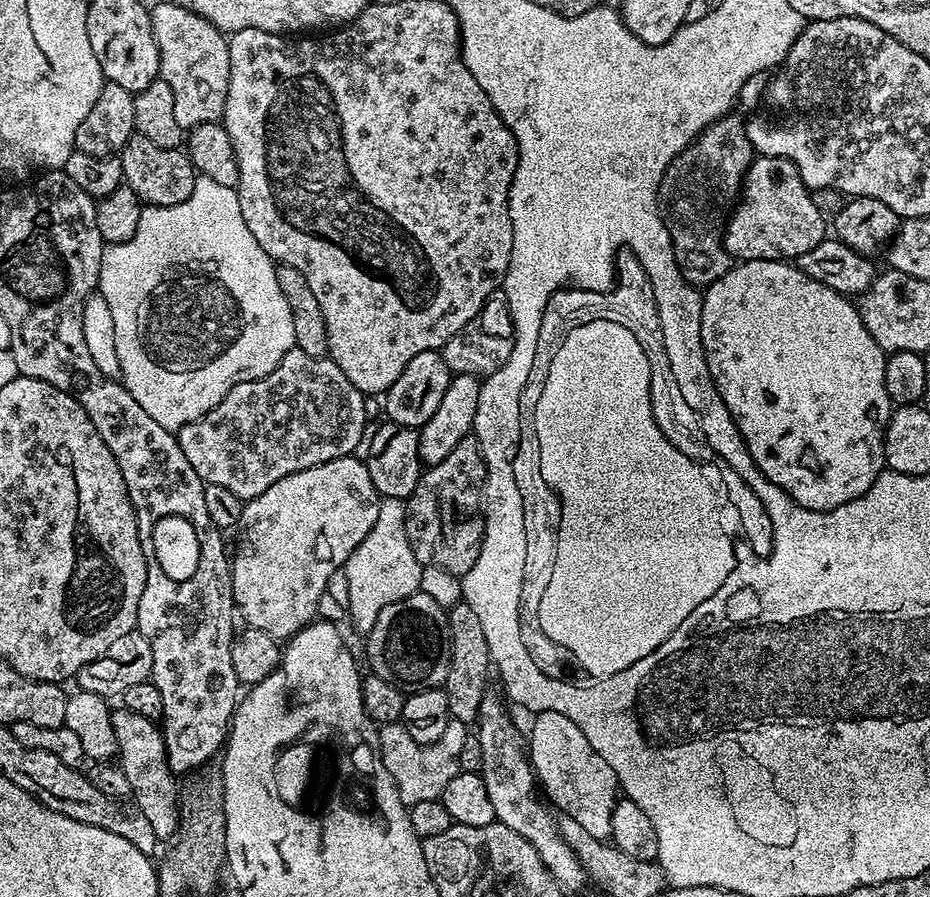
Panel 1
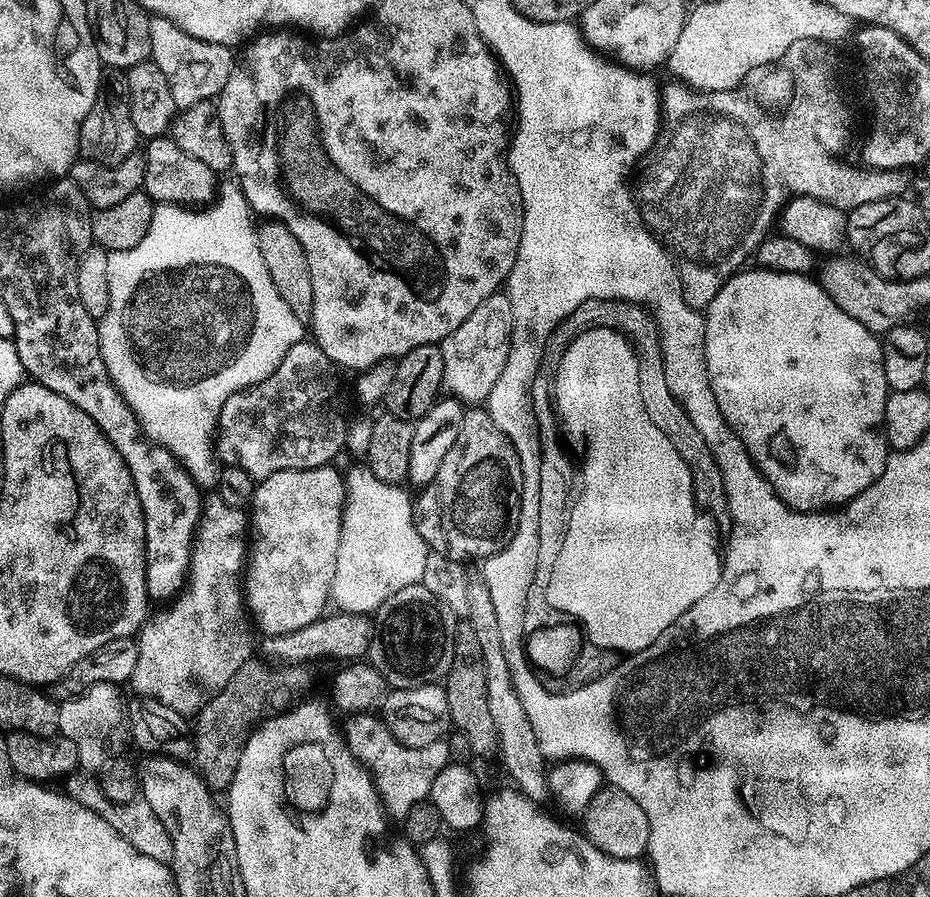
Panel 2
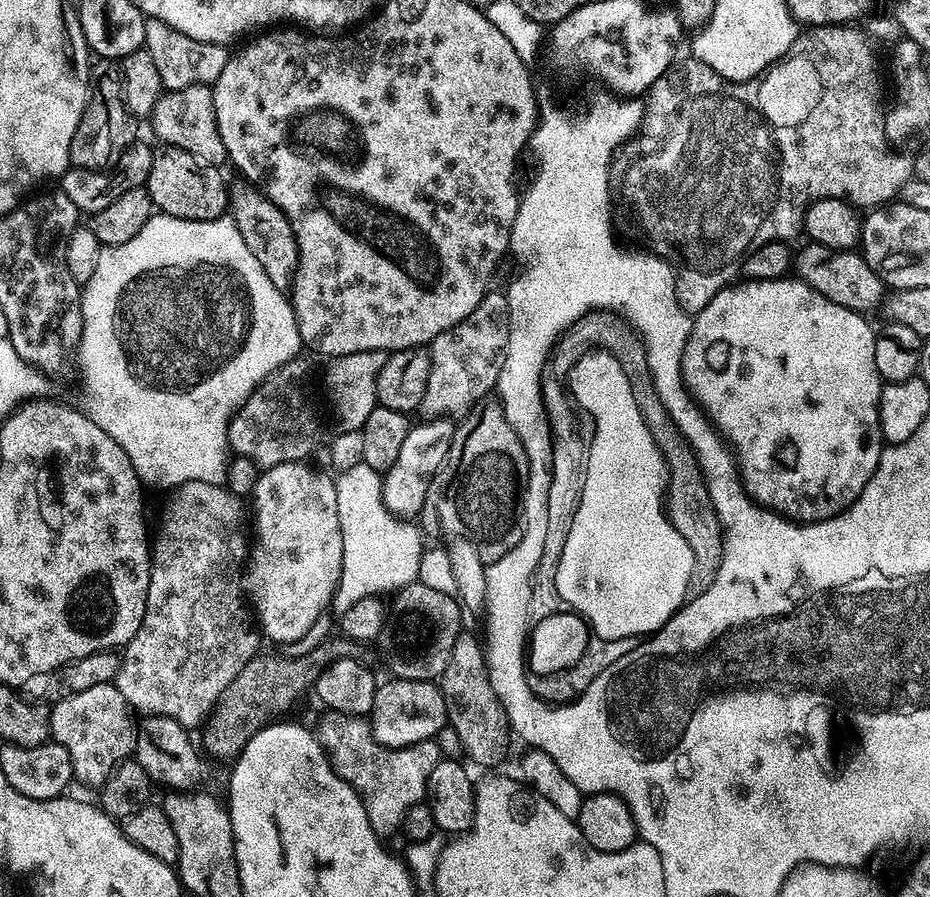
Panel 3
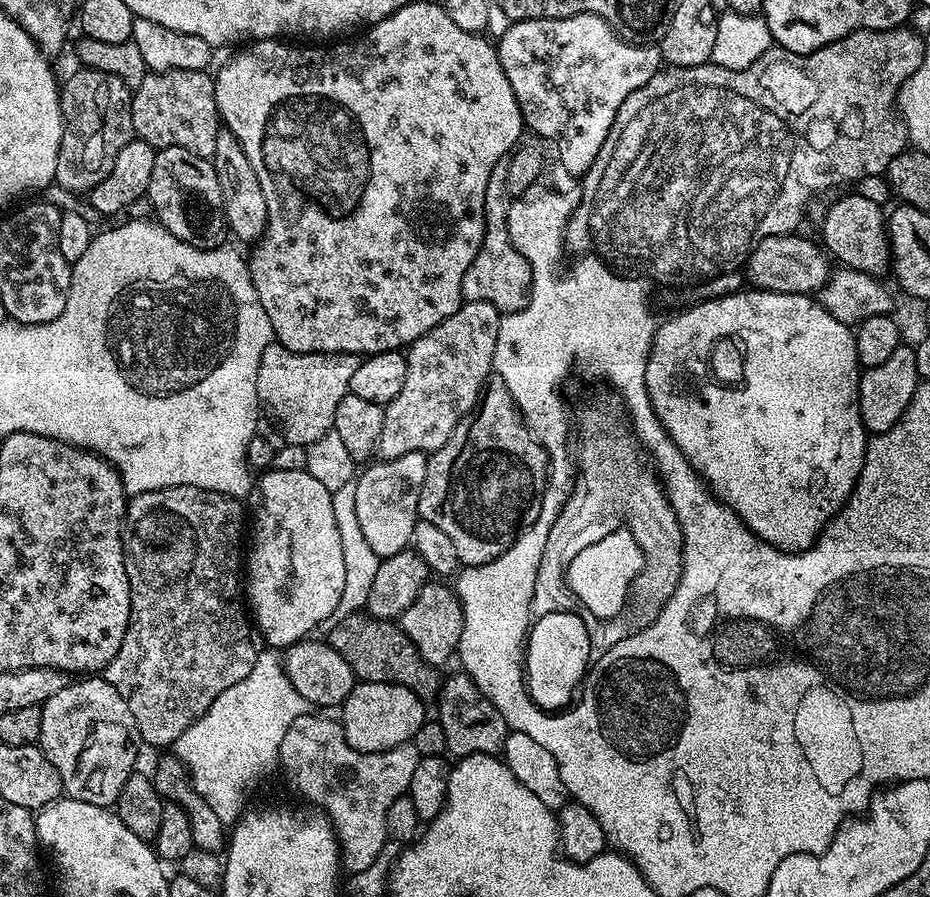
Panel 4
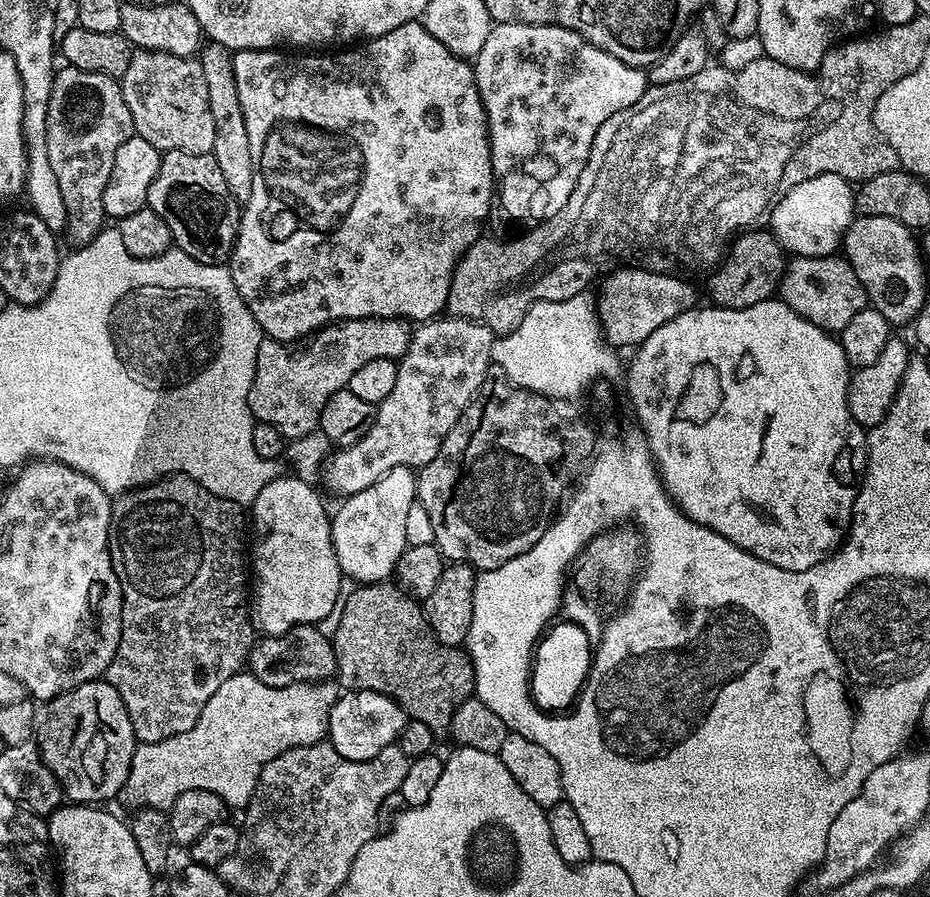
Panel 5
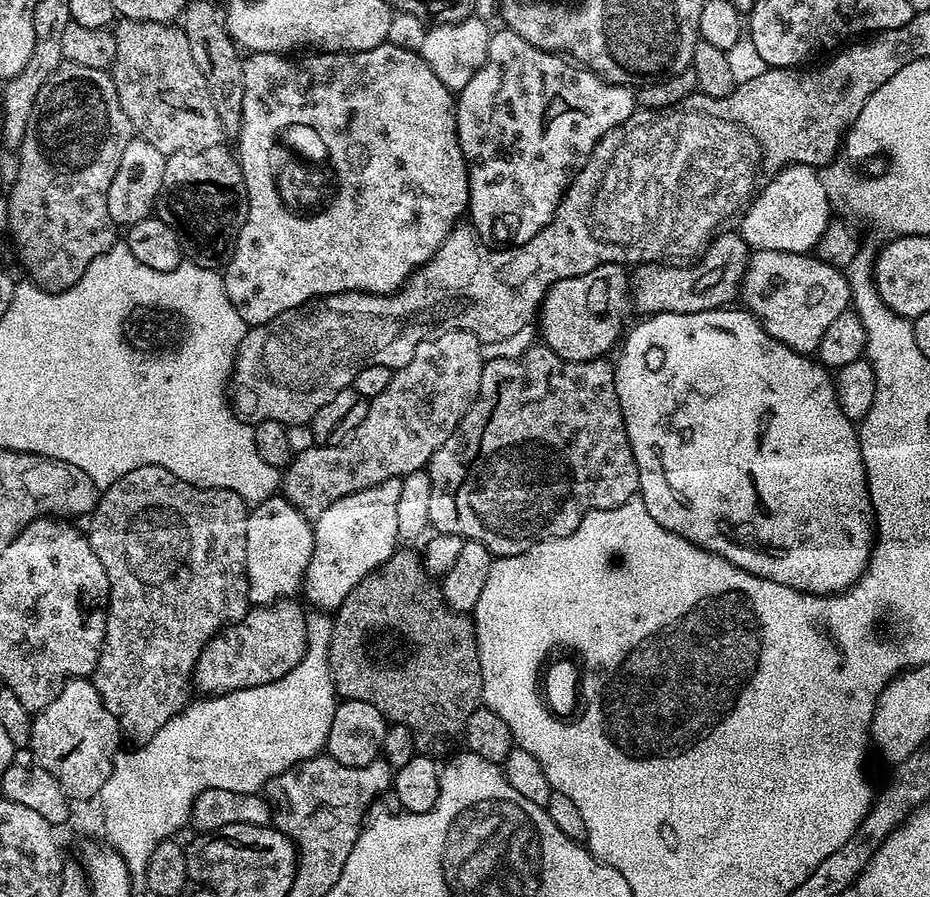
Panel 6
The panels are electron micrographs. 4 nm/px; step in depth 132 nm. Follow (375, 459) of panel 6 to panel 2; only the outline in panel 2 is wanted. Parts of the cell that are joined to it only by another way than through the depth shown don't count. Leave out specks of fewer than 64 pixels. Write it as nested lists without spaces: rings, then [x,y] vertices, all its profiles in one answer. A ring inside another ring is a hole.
[[[501,290],[486,298],[458,330],[450,330],[439,343],[444,363],[444,388],[465,405],[476,406],[487,401],[494,382],[506,366],[506,358],[512,345],[512,307],[507,291]]]

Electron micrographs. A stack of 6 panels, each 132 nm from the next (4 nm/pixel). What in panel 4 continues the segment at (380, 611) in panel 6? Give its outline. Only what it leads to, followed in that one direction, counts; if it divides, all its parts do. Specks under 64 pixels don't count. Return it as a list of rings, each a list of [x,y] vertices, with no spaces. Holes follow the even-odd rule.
[[[367,614],[348,616],[327,633],[326,640],[338,654],[342,654],[342,658],[346,658],[346,662],[350,662],[361,681],[401,684],[417,692],[421,698],[435,697],[439,693],[442,680],[436,673],[439,671],[420,657],[414,642],[391,620],[379,620]]]

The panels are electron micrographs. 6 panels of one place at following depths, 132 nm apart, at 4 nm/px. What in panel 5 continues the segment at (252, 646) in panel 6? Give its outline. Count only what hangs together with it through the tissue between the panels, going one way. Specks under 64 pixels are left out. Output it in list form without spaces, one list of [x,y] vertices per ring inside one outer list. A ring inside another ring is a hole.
[[[303,624],[281,636],[264,636],[261,641],[249,652],[247,663],[252,675],[266,686],[285,688],[291,684],[314,684],[336,675],[331,639],[324,637],[315,624]]]

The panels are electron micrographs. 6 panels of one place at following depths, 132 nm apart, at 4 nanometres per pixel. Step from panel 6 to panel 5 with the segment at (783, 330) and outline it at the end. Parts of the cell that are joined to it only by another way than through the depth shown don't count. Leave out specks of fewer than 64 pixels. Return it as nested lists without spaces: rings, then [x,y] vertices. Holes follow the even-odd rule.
[[[836,254],[824,257],[796,256],[789,259],[780,280],[778,296],[802,318],[833,334],[840,333],[850,318],[854,318],[854,314],[858,314],[858,310],[868,304],[862,282],[858,282],[858,274],[854,274],[847,260]]]

